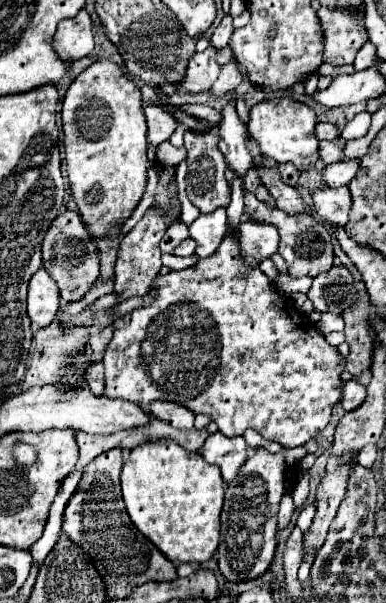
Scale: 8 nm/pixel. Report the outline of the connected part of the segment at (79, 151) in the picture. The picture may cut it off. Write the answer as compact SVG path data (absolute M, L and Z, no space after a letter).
M95 61L87 67L67 89L63 99L63 135L65 135L65 163L69 173L71 195L77 203L79 215L97 241L109 229L119 229L137 209L147 185L147 125L141 105L139 87L123 75L123 69L113 61Z

